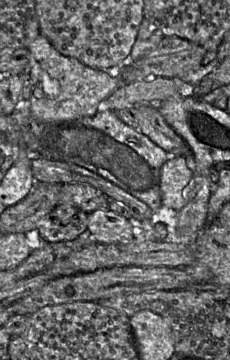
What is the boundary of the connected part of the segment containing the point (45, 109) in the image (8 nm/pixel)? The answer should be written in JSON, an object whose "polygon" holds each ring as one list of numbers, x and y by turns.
{"polygon":[[39,34,27,49,30,54,27,72,33,85,30,112,32,118,38,121,51,123,91,117,97,113,101,101,117,88,126,85,117,76,117,71,94,69,75,58,62,55,42,34]]}

